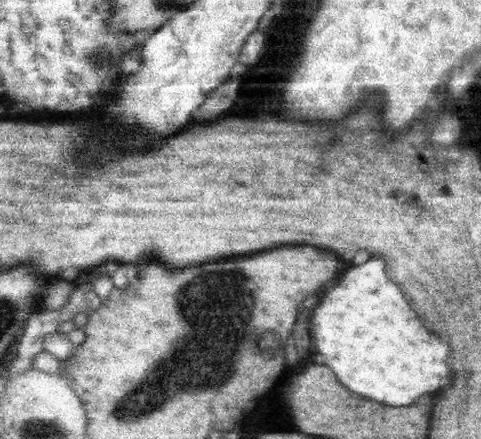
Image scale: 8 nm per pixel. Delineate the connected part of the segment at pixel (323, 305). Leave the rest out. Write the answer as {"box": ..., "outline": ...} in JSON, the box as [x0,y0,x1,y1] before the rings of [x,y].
{"box":[310,259,454,406],"outline":[[[376,259],[350,266],[342,272],[336,284],[324,292],[310,320],[310,336],[314,338],[314,346],[318,348],[318,352],[324,356],[326,366],[342,384],[364,398],[384,402],[388,406],[410,406],[418,402],[424,392],[436,390],[438,386],[442,386],[444,378],[450,378],[454,374],[448,362],[452,350],[438,348],[440,334],[434,328],[428,328],[420,320],[420,314],[414,312],[408,302],[404,302],[398,286],[386,278]]]}

